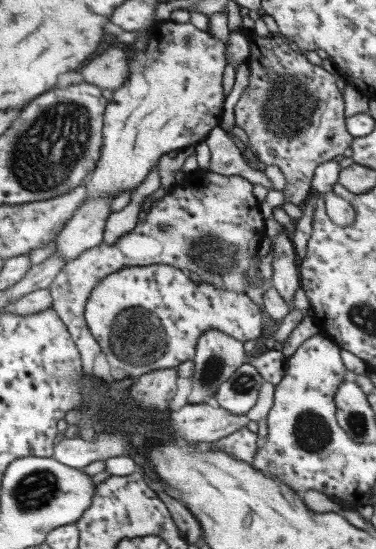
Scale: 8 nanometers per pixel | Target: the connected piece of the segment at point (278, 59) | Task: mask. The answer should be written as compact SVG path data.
M242 28L240 31L249 41L250 53L246 60L249 68L249 83L235 105L236 125L241 127L249 137L249 149L257 155L263 167L280 166L282 168L288 180L283 190L285 202L286 204L291 202L302 209L313 192L312 181L314 181L316 169L332 161L332 158L344 154L348 148L352 148L352 141L355 140L355 136L347 127L344 95L336 86L337 72L329 65L312 64L304 55L304 51L294 52L288 45L288 40L280 33L262 37L253 30Z

